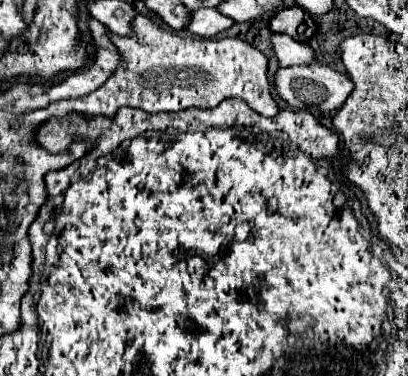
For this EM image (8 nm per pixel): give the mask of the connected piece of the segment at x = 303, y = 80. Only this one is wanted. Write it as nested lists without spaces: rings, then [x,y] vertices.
[[[313,63],[313,65],[279,69],[275,73],[275,87],[277,87],[277,95],[283,97],[295,109],[301,109],[301,111],[331,111],[331,109],[339,109],[345,103],[345,99],[351,95],[355,85],[347,75],[335,71],[327,65]]]

